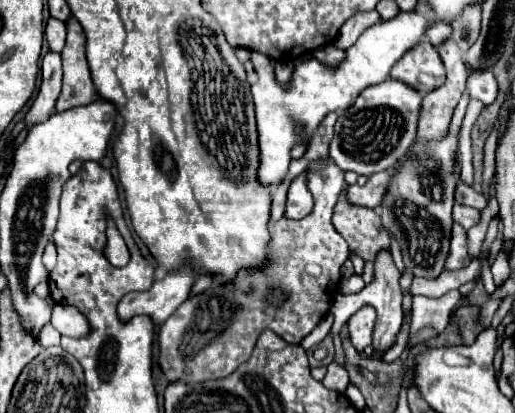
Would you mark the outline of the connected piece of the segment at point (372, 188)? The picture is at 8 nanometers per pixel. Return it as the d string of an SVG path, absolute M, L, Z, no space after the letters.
M383 171L377 175L371 175L369 181L361 187L361 185L349 185L347 187L347 201L359 207L369 207L375 209L379 207L385 191L387 191L387 183L391 181L393 171Z

